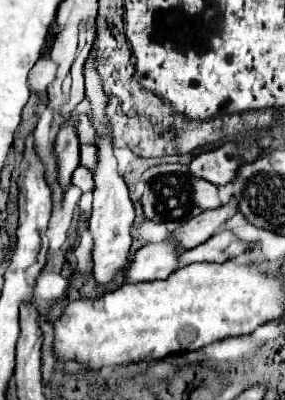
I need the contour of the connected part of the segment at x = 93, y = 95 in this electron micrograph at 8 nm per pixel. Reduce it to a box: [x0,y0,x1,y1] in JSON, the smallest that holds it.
[83,37,135,285]

